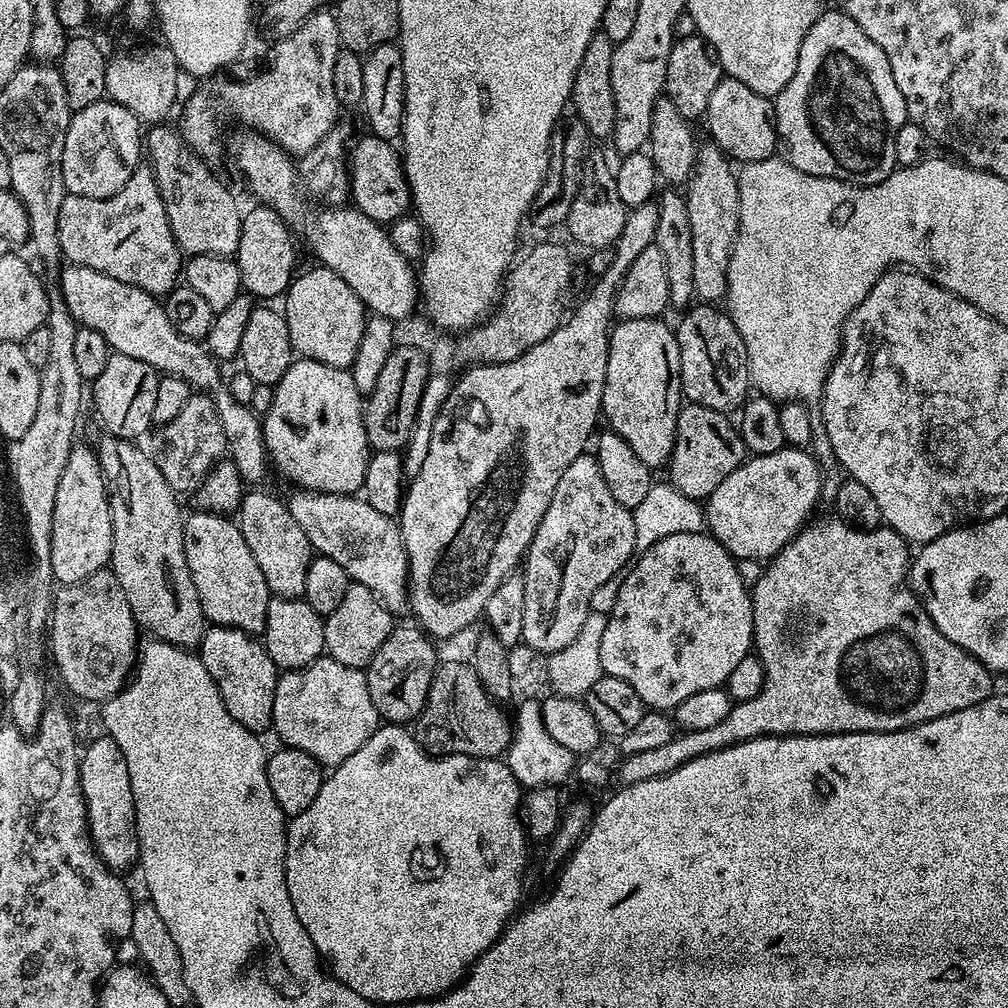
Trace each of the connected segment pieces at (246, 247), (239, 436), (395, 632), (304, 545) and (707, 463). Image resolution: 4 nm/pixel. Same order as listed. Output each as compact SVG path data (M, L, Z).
M257 203L256 208L252 208L243 213L240 218L240 237L238 246L234 253L234 259L240 271L240 286L247 295L259 298L261 301L272 302L272 299L283 297L287 293L289 284L294 279L296 268L296 248L292 245L292 232L288 229L289 221L285 217L279 216L276 211L269 208L267 204Z
M68 264L60 270L58 285L77 325L102 334L112 352L126 354L126 358L138 358L138 362L146 362L157 373L181 376L187 384L197 389L211 390L212 401L216 403L222 430L226 434L227 451L240 472L240 479L245 482L262 479L264 471L269 471L270 464L264 451L261 417L248 405L239 404L227 386L221 386L222 376L220 380L220 372L216 369L217 361L210 355L207 347L178 334L178 330L170 326L163 303L146 290L138 290L138 286L118 282L118 278L110 278L110 274L90 270L81 264Z
M393 627L390 638L386 638L382 646L378 646L378 654L374 654L366 669L370 700L374 702L380 717L392 726L407 725L420 715L420 711L426 706L430 682L438 663L437 645L419 627L411 627Z
M245 491L238 509L238 523L242 538L246 538L246 546L250 546L250 554L258 561L258 570L262 570L262 578L266 578L273 597L286 600L303 597L314 549L302 526L294 522L294 514L290 514L287 503L268 492Z
M685 403L678 414L676 437L672 457L666 465L667 479L673 488L677 488L686 498L707 501L714 490L734 470L738 470L746 459L746 449L740 437L737 425L732 424L725 413L710 410L710 406L698 406Z

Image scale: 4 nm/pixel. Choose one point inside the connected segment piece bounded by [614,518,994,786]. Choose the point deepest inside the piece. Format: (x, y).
(846, 646)

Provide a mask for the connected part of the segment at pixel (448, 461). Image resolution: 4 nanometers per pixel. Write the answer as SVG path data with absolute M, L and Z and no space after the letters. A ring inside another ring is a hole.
M651 200L627 211L626 222L623 223L623 234L619 236L613 245L614 261L610 264L605 274L593 281L592 289L584 296L584 301L572 312L572 317L565 319L538 346L526 350L518 358L501 364L479 364L472 366L463 373L464 384L455 381L452 385L452 393L446 398L446 402L440 406L440 413L432 427L430 434L430 450L426 450L426 458L422 461L422 470L411 477L404 494L404 503L400 505L398 523L400 533L404 539L406 554L408 555L408 603L410 612L416 615L415 623L429 637L437 641L444 640L447 636L456 636L464 632L476 619L480 620L484 615L486 602L490 602L490 594L502 586L507 576L513 575L521 567L524 554L527 552L550 502L554 498L554 490L558 490L558 478L574 458L585 455L587 446L597 431L596 419L602 416L600 403L604 393L604 379L606 378L606 362L608 361L608 338L614 327L614 305L616 302L616 291L620 288L621 280L625 277L626 270L633 265L635 258L642 254L643 250L655 243L658 226L658 208L656 201ZM456 440L472 440L472 444L460 444L456 448Z

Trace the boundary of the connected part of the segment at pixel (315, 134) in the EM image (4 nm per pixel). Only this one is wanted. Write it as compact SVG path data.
M317 10L294 34L283 37L272 52L272 61L265 72L252 76L249 80L227 80L224 74L213 74L201 79L196 93L184 104L184 113L180 116L178 131L199 156L209 162L215 162L220 156L220 135L224 132L227 120L245 120L248 126L265 135L269 140L289 154L303 154L314 150L326 134L337 127L336 115L342 112L338 94L334 94L334 62L342 51L340 31L335 15L328 10Z

